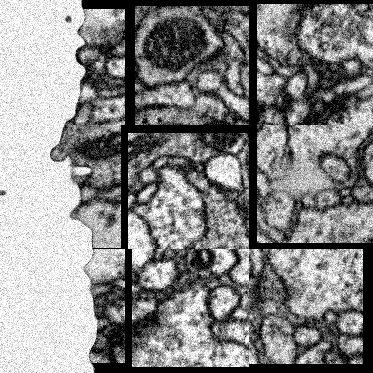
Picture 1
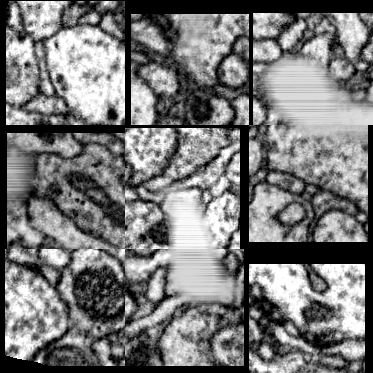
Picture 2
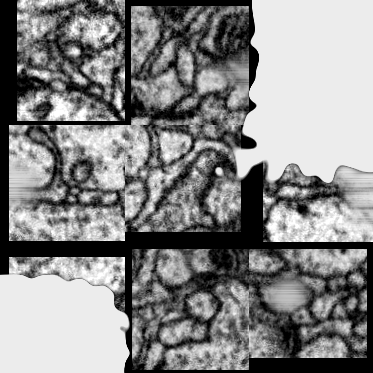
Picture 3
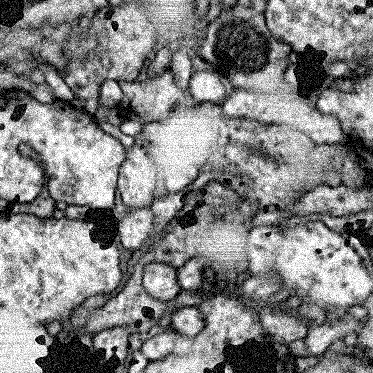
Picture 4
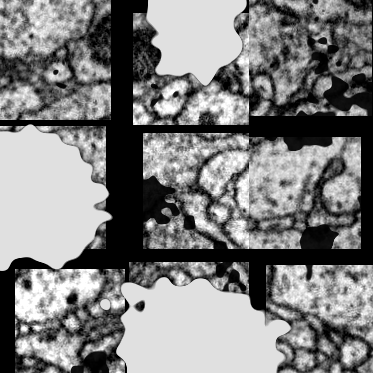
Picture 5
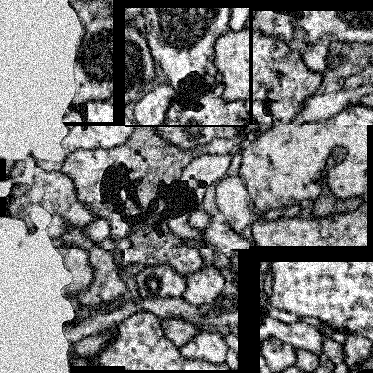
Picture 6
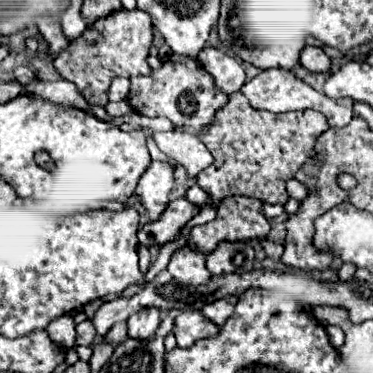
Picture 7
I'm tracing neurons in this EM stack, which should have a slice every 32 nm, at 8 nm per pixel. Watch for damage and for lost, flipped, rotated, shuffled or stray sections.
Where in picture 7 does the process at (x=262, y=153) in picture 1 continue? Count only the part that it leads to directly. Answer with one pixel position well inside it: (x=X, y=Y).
(x=157, y=182)

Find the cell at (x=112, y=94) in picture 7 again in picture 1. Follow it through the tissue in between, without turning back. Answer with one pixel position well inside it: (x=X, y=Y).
(x=294, y=89)

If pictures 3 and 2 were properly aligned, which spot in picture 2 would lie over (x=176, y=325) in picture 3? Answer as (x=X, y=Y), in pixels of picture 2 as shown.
(x=259, y=59)

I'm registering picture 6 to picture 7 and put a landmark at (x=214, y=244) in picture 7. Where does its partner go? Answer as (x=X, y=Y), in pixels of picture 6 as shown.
(x=175, y=266)

